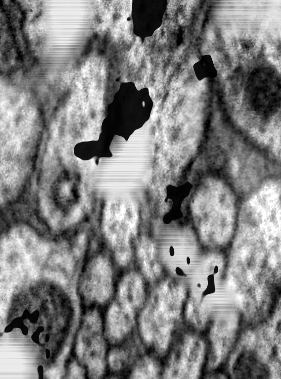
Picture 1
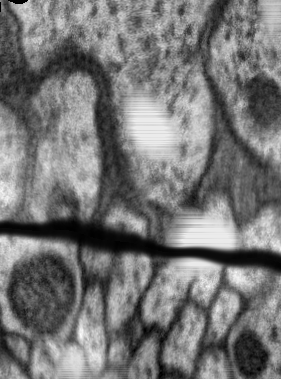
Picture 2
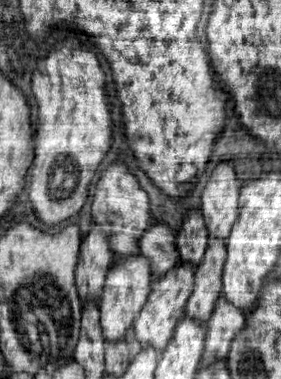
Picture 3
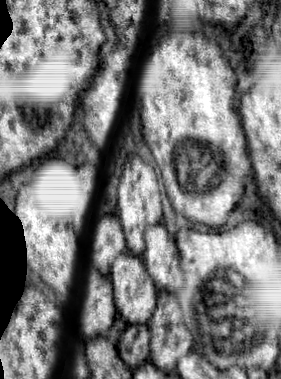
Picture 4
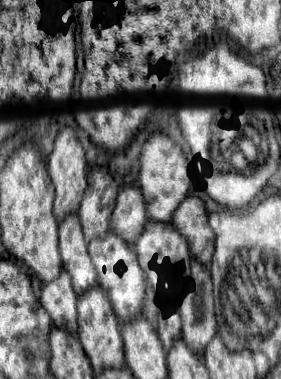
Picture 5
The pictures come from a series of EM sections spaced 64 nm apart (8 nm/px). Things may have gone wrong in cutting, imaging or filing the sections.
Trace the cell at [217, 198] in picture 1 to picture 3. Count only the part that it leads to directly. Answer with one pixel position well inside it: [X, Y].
[220, 204]

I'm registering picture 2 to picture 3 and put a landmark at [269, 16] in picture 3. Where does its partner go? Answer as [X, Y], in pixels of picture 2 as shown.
[266, 34]

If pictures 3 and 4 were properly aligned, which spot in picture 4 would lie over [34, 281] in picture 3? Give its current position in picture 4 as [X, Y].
[238, 279]

